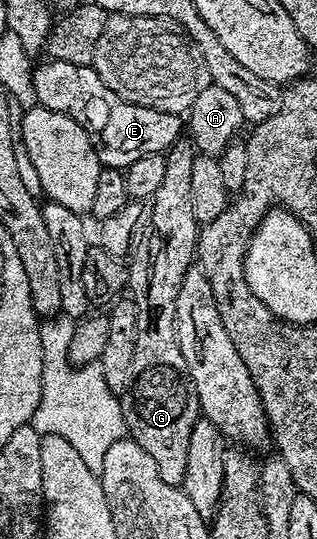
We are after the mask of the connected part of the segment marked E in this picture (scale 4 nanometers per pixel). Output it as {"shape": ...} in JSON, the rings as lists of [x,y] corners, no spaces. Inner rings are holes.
{"shape":[[[46,58],[32,68],[35,93],[40,106],[55,109],[71,117],[89,135],[91,145],[99,157],[102,167],[129,167],[139,157],[160,155],[168,151],[176,139],[182,138],[183,119],[181,115],[159,109],[147,109],[123,101],[93,71],[92,66],[71,65],[67,61]]]}

